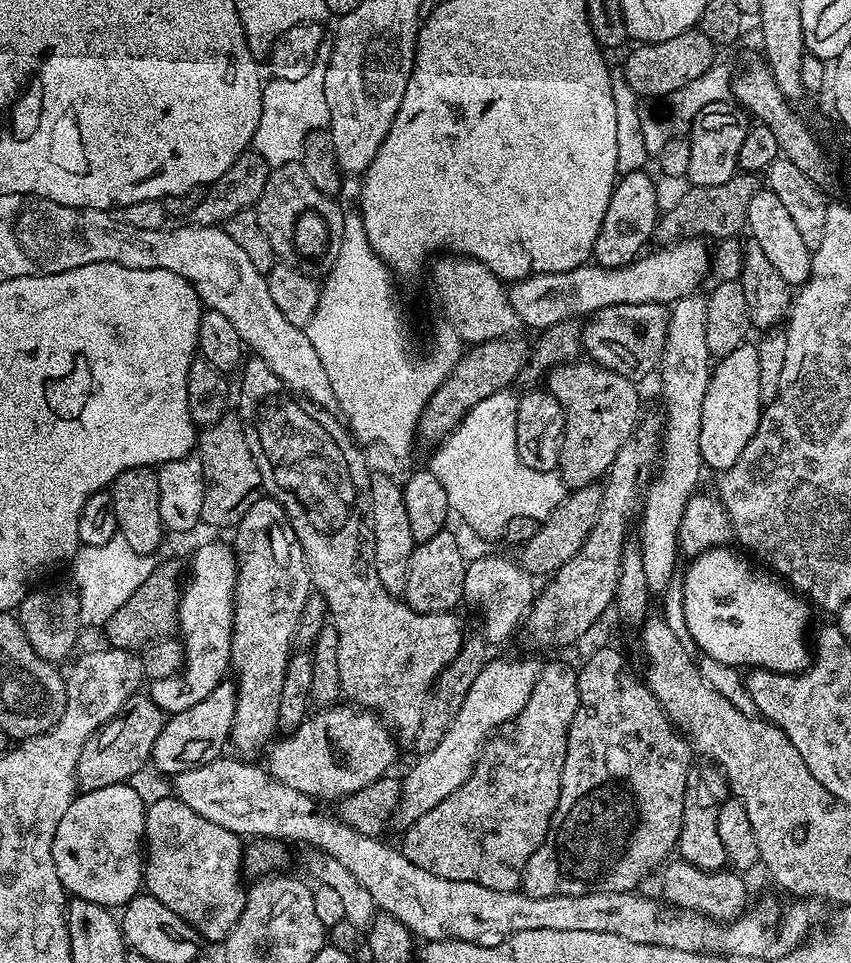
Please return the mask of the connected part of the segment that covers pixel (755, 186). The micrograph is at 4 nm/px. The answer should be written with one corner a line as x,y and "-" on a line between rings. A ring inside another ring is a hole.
737,174
730,182
722,182
722,186
706,186
705,188
689,187
672,204
668,213
661,215
656,221
655,239
661,245
667,246
678,240
693,238
709,238
716,236
717,241
725,240
727,236
736,236
745,227
750,210
750,198
760,191
762,184
752,174

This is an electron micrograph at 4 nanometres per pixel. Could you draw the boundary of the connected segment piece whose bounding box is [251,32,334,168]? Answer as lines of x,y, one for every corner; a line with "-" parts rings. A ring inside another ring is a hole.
325,33
322,45
318,46
318,58
305,77
292,81
272,80
263,87
262,114
251,145
269,167
297,163
302,155
305,136
328,125
329,106
326,103
324,82
330,54
333,53
333,38
333,33

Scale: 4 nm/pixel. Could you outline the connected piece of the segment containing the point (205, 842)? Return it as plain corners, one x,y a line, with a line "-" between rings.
165,794
161,800
152,800
147,805
143,847
146,849
146,859
142,864
142,884
147,895
158,898
162,906
174,910
174,914
185,920
205,941
223,942
230,930
234,930
238,918
242,918
242,910
248,901
246,884
242,879
244,848
241,837
218,826
218,822
210,822
210,818
202,818
202,814
194,814
190,806

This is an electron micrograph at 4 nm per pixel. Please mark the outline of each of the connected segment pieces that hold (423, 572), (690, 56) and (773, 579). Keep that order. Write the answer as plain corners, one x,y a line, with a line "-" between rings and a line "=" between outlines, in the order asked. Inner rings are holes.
451,530
434,534
426,542
417,544
410,558
410,574
406,574
406,590
402,597
415,612
442,614
459,609
464,600
464,579
466,578
466,555
460,549
456,536
=
693,30
678,34
678,38
666,38
666,42
657,44
641,43
624,60
622,75
638,97
657,96
663,98
687,83
693,82
702,74
710,72
717,63
717,45
702,31
=
712,546
709,547
707,550
700,553
698,556
691,557
690,563
692,564
689,566
688,569
684,572
684,624
686,627
688,627
688,632
690,635
692,635
692,640
694,643
697,644
698,647
701,648
702,651
705,652
706,655
709,656
712,660
717,660
720,664
745,664
745,669
748,670
755,670
758,668
765,668
767,672
791,672
793,674
804,671
805,668
808,667
810,663
810,632
808,636
808,608
809,605
805,603
803,599
795,591
790,590
789,585
785,583
783,579
777,578
771,571
763,570
764,572
759,572
758,569
752,568
753,561
751,559
743,560
740,556
735,556
734,553
731,552
731,547
728,546

